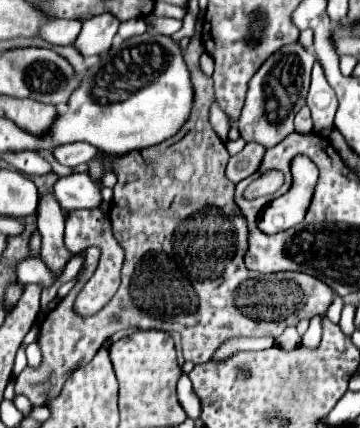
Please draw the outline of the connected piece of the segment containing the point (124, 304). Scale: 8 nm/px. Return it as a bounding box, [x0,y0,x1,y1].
[16,33,334,407]

